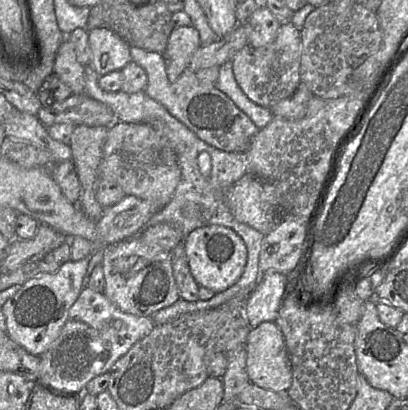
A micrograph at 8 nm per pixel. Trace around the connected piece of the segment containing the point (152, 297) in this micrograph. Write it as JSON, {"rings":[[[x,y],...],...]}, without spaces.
{"rings":[[[140,236],[96,249],[103,250],[102,267],[105,279],[103,293],[121,311],[150,317],[180,299],[173,276],[170,252],[149,247]]]}

